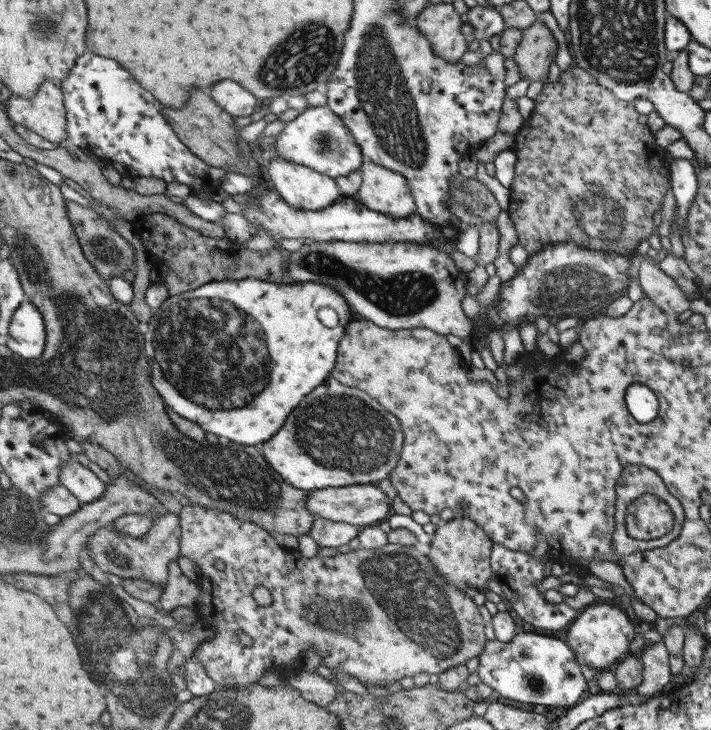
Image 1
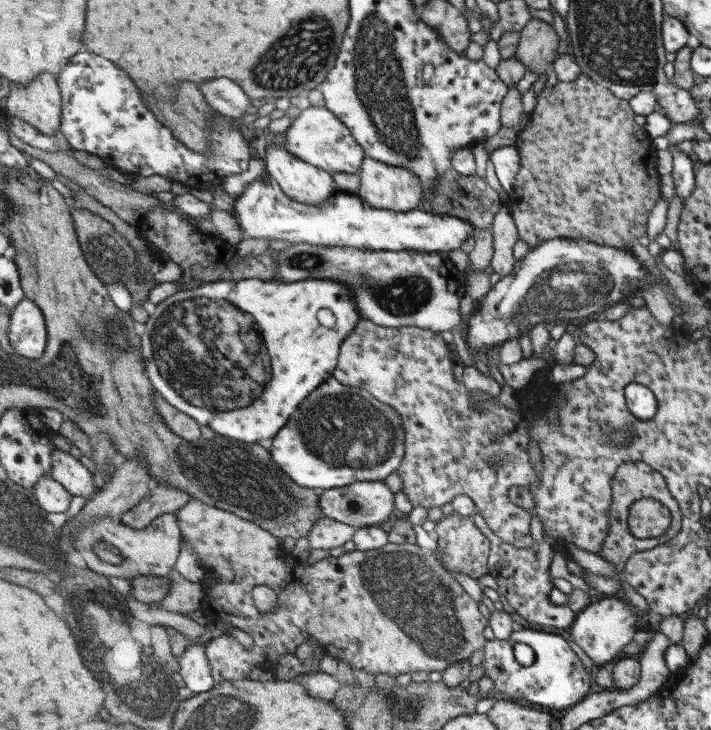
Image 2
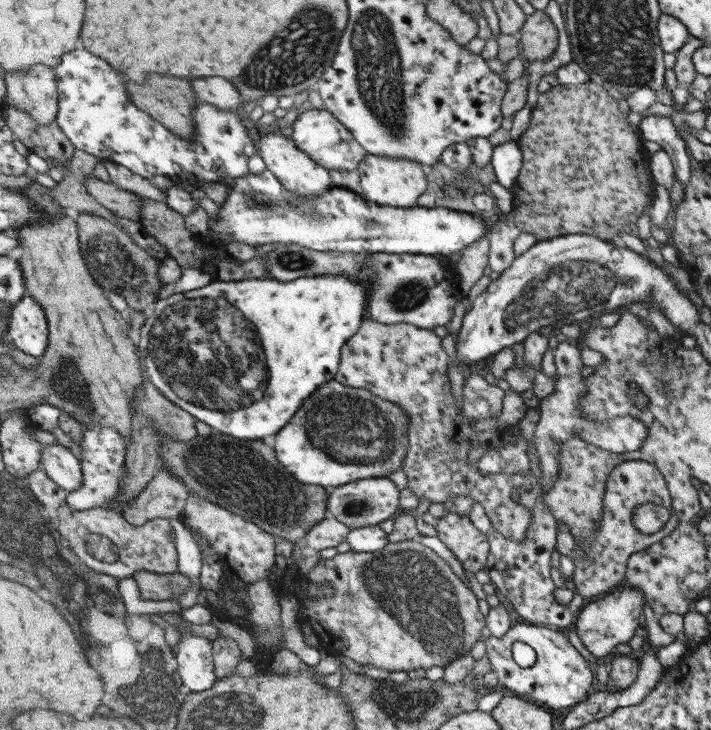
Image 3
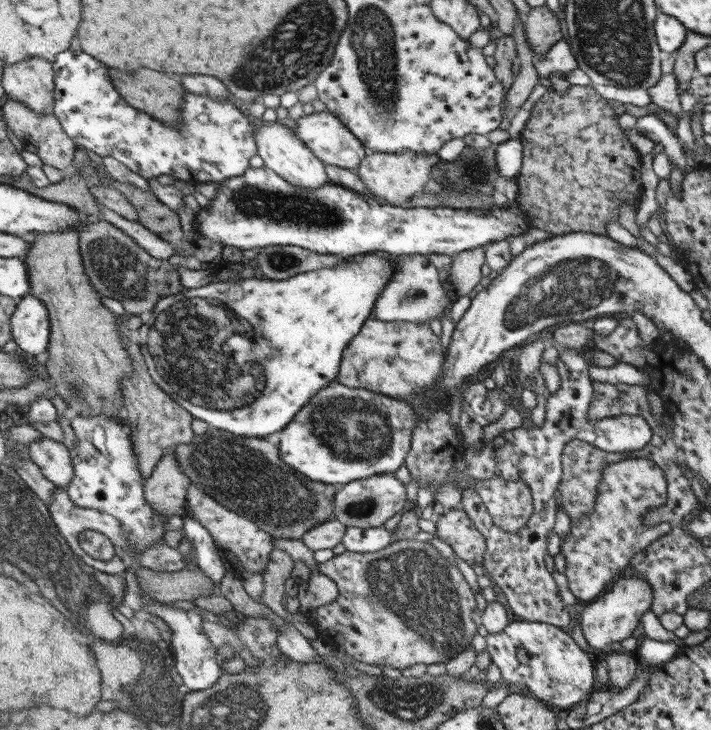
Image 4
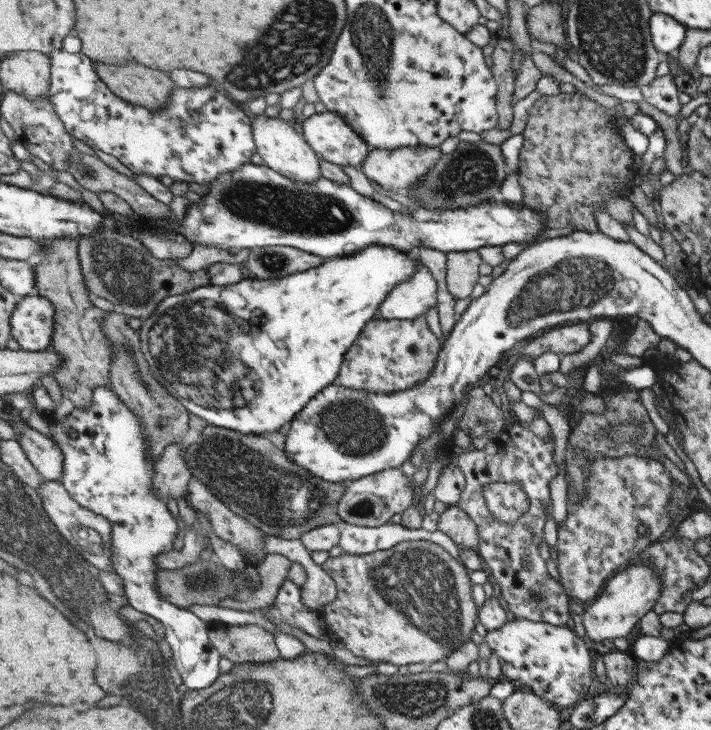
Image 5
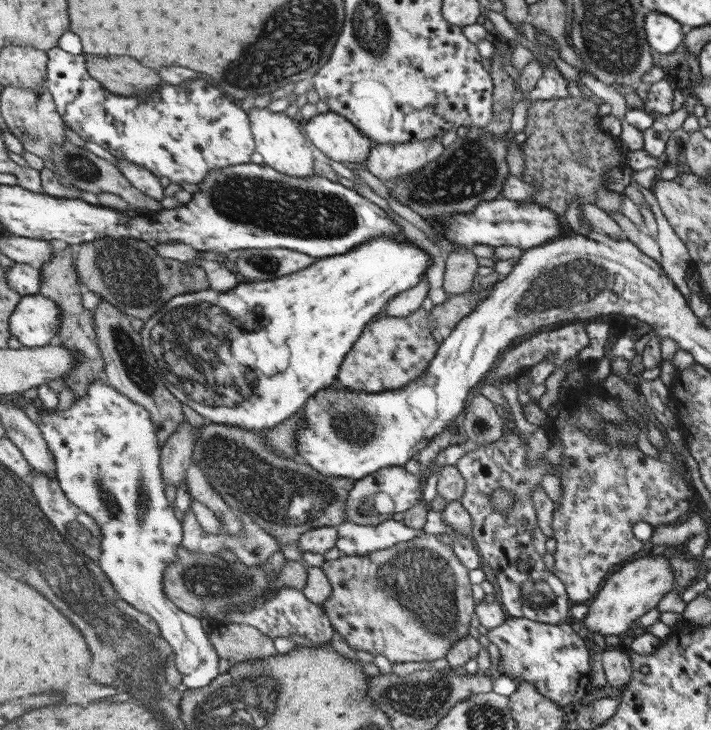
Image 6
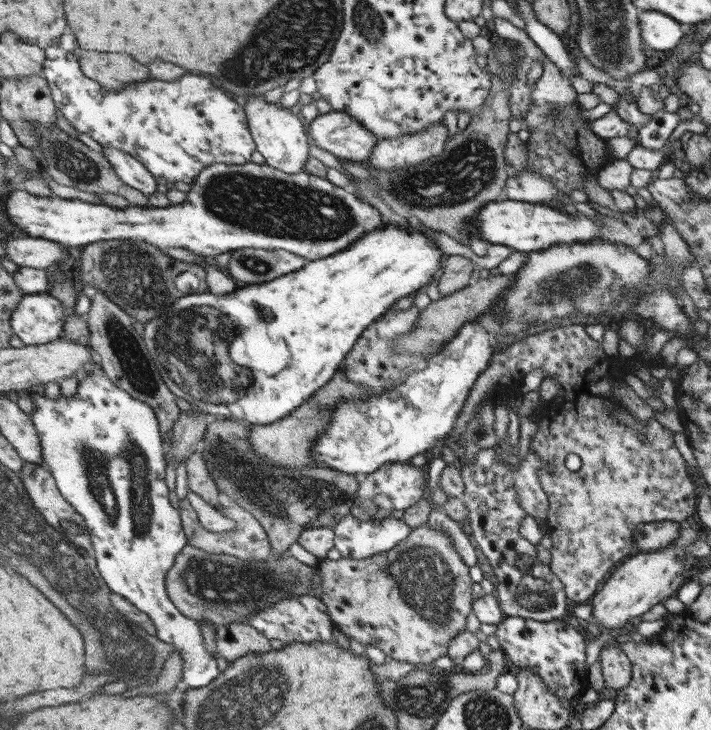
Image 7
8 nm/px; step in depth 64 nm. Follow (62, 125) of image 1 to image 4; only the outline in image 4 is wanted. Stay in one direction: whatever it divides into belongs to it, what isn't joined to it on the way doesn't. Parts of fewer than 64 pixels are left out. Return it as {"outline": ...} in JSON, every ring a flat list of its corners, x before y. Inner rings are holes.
{"outline":[[31,58,31,62,21,62,17,66,7,66,3,84,7,86,7,94,11,100,27,104,31,110,35,110,39,116,51,116,55,114,55,66,49,60,43,58]]}

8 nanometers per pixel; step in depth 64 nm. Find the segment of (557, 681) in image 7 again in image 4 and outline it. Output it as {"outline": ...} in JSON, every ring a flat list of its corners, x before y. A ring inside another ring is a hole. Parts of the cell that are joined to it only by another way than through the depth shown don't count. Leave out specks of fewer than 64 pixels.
{"outline":[[511,622,503,628,501,634,487,634,485,638,487,654,491,656,491,664,495,664,501,672,501,680,507,682,511,692,519,692,523,696,531,696,541,700,553,710,575,708,581,700,591,694,593,684,593,664,589,662,587,654,583,654,573,640,569,638,567,630,559,630,549,624,541,622],[523,646,529,650,531,660,529,664,519,664,515,660,515,648]]}

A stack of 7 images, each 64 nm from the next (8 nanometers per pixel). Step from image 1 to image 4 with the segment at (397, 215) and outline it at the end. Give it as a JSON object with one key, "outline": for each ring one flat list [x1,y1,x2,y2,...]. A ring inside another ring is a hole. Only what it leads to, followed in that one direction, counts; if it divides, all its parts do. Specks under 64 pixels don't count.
{"outline":[[369,152,359,166,359,176,367,186,367,196,377,198,381,204,389,206,409,206,415,194,421,194,429,186,429,172,439,162,439,156,419,158,417,154,373,154]]}

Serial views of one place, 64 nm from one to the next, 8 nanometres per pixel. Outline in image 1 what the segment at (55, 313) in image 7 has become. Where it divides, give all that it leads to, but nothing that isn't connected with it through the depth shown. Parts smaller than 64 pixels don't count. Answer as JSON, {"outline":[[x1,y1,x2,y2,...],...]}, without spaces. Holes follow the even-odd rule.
{"outline":[[23,304,11,322,11,332,7,336,7,346,31,364,33,360,43,358,47,352,47,320,39,306]]}

